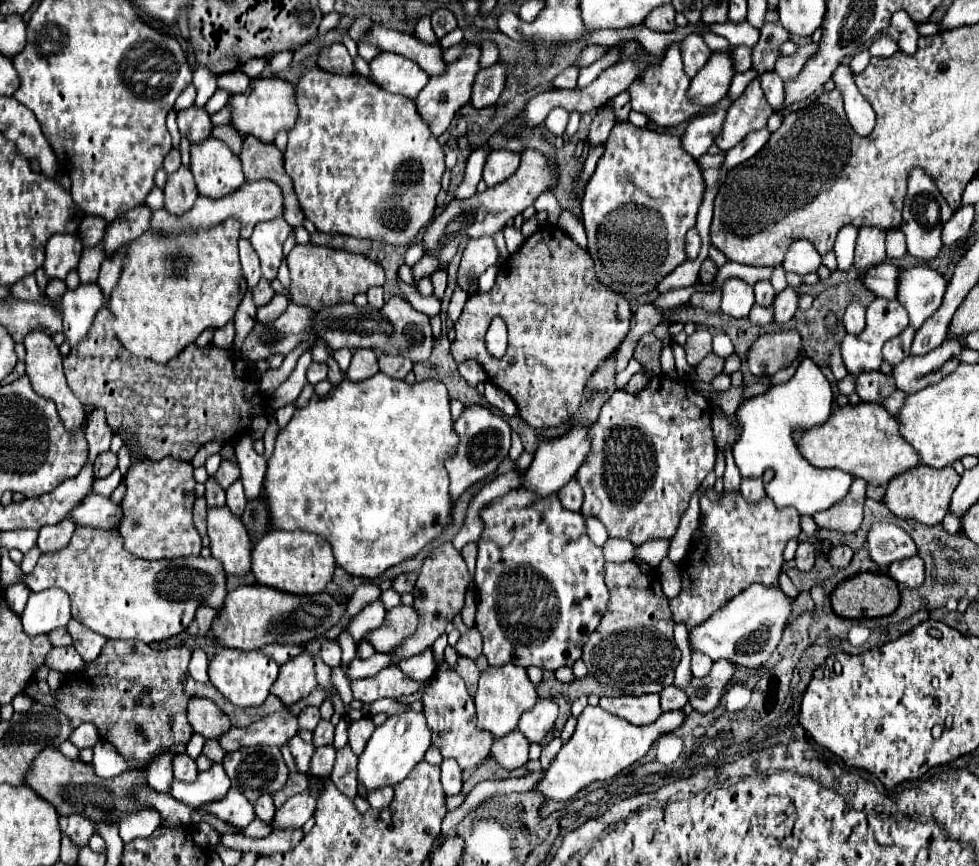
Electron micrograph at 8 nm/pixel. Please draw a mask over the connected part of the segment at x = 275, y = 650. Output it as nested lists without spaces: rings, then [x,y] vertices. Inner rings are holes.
[[[308,641],[298,644],[296,646],[290,646],[286,644],[267,645],[262,648],[262,652],[273,658],[276,662],[278,662],[278,664],[282,665],[288,660],[291,660],[292,658],[301,654],[302,646],[307,642]]]

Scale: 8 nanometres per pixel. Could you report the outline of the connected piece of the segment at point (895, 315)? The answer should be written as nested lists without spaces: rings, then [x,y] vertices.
[[[876,298],[868,308],[866,308],[866,328],[864,332],[852,336],[846,334],[842,340],[842,360],[844,366],[848,370],[850,376],[860,376],[864,372],[872,372],[872,370],[880,370],[882,364],[882,346],[886,340],[894,338],[900,334],[900,330],[904,330],[908,326],[908,314],[906,310],[900,306],[900,302],[890,302],[884,298]]]

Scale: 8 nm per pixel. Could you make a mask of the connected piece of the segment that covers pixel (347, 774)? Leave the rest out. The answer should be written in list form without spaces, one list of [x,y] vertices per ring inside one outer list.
[[[344,746],[342,750],[338,750],[336,754],[336,764],[332,770],[332,782],[336,784],[336,788],[350,800],[356,800],[358,794],[358,782],[356,782],[356,756],[352,754],[352,750],[348,746]]]

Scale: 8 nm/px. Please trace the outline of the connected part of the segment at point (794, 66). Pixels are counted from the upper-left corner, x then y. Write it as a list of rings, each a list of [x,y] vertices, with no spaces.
[[[806,44],[806,46],[800,46],[796,54],[792,56],[780,56],[780,60],[776,62],[776,74],[784,80],[784,82],[790,82],[794,80],[802,66],[806,64],[806,60],[812,56],[812,52],[816,52],[816,44]]]

